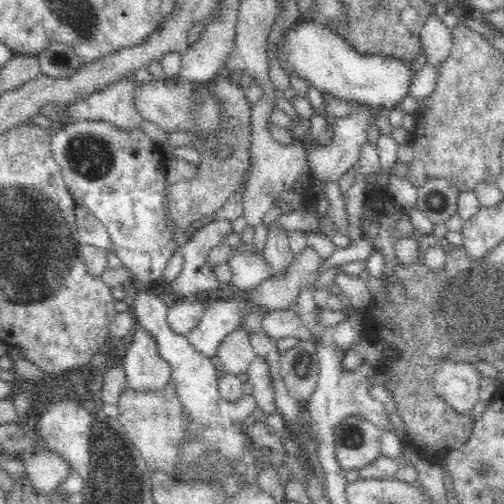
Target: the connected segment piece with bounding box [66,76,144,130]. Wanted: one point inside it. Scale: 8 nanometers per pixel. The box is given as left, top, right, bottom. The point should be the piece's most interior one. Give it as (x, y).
(115, 104)

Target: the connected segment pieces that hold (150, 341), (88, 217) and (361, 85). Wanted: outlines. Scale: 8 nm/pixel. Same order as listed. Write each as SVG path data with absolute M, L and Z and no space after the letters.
M140 323L133 328L134 335L122 365L126 386L138 391L163 389L171 379L170 364L160 357L156 339Z
M84 206L75 208L75 226L80 245L95 246L107 252L114 251L108 229Z
M300 19L299 23L284 31L279 44L276 56L286 75L298 75L316 90L327 92L344 102L380 106L382 110L390 111L407 96L410 83L413 83L414 72L410 63L395 57L359 54L330 24Z

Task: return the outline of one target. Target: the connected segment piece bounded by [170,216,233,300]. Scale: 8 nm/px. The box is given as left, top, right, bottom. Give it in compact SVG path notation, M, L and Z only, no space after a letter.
M214 216L197 225L186 238L181 239L179 248L183 254L182 270L170 283L170 290L176 296L175 300L178 298L202 298L204 294L212 294L212 292L222 290L224 284L216 277L214 267L208 265L208 256L210 256L212 249L222 244L222 240L231 232L233 232L232 221Z

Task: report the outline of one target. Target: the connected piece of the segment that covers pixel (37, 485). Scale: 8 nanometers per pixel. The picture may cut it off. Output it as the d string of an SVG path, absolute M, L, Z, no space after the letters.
M42 451L29 456L23 464L31 487L38 495L50 494L74 472L60 454L52 451Z

